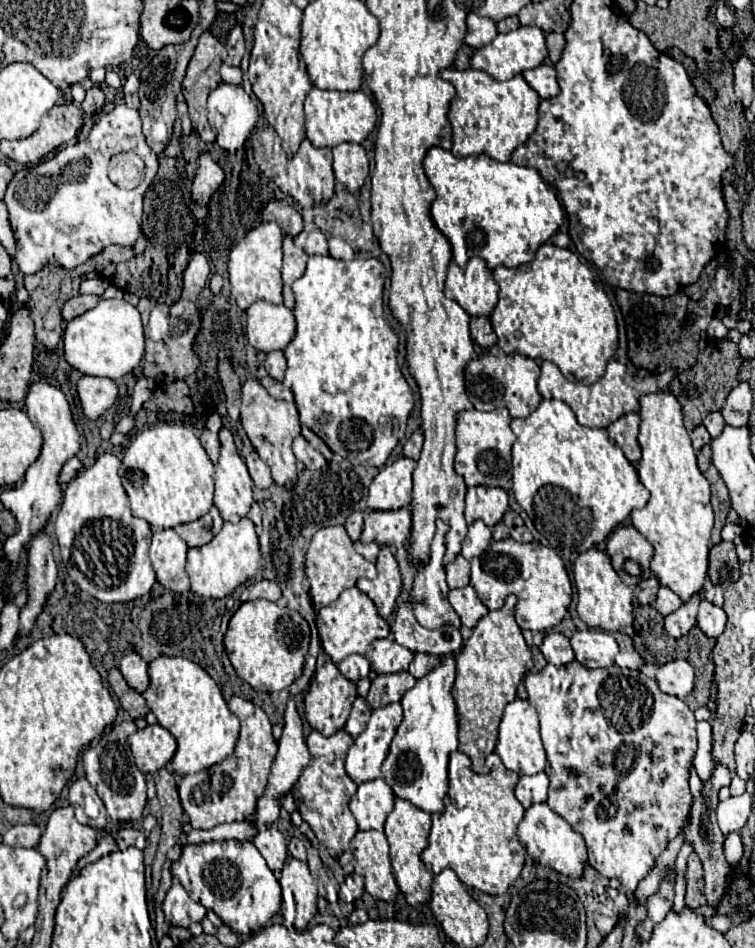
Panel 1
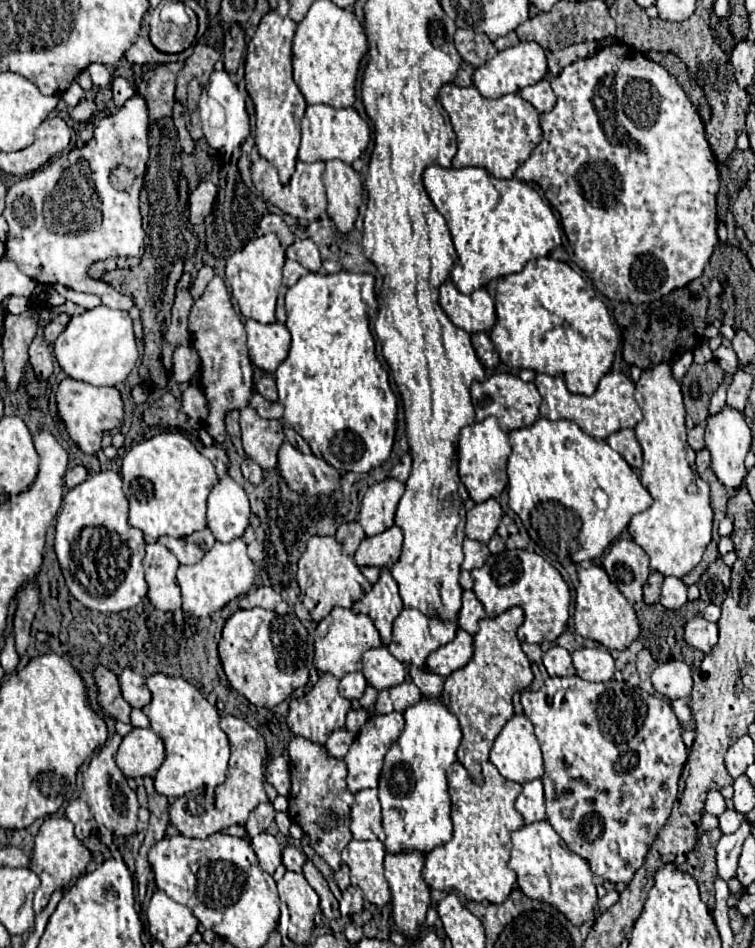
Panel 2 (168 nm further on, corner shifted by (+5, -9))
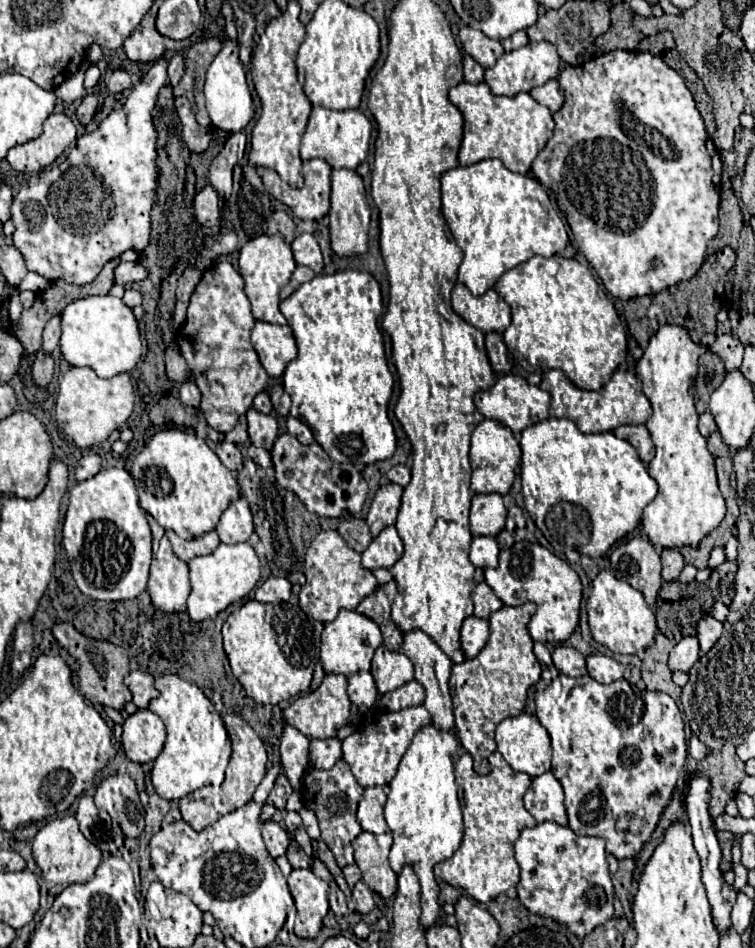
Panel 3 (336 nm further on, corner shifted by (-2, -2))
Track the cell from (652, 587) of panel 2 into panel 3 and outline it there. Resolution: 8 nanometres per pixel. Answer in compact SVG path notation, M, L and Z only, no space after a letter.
M664 548L662 550L662 578L666 582L672 582L680 576L684 568L684 558L678 548Z

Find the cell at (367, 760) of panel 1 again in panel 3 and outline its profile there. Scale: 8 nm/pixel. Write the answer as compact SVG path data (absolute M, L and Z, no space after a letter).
M424 706L406 708L400 712L378 712L364 718L360 728L356 728L342 742L342 760L350 766L354 778L362 788L368 786L384 786L390 782L390 774L394 778L396 768L408 750L414 734L430 724L430 714Z

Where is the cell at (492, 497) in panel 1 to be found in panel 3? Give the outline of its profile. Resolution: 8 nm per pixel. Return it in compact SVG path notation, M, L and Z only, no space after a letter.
M474 494L470 508L470 532L474 536L496 536L506 522L506 506L500 494Z

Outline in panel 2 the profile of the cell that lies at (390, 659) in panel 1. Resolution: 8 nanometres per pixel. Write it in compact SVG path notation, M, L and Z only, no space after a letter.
M387 647L369 649L363 655L363 675L377 691L401 685L405 681L405 667L397 661Z

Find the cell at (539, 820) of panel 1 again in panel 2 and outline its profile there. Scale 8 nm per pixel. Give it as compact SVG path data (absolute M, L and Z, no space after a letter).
M547 821L523 825L511 833L509 867L517 873L517 883L527 897L557 905L559 911L575 925L583 925L595 919L597 893L589 863L577 853L569 851L569 847L565 847L563 839Z

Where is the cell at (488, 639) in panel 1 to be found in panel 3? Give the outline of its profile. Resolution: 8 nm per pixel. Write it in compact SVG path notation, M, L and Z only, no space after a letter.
M534 602L522 606L502 606L496 610L490 622L490 638L476 658L466 660L464 664L452 666L450 672L450 694L454 700L456 732L460 744L474 758L474 768L480 774L490 772L488 756L496 750L494 730L496 726L510 716L518 716L526 708L528 688L536 686L540 680L540 664L532 652L532 636L528 634L528 622L536 612Z

